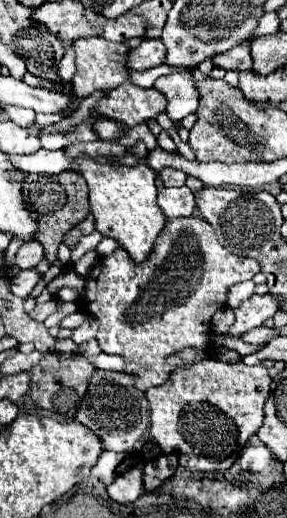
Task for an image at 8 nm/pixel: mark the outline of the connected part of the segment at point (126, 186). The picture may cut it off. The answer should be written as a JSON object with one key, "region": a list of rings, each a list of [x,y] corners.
{"region":[[[97,119],[93,127],[101,135],[101,139],[93,143],[75,143],[67,147],[67,155],[77,163],[77,167],[81,167],[81,175],[89,185],[89,203],[91,203],[91,213],[95,217],[97,231],[103,237],[115,239],[119,247],[123,247],[135,263],[143,263],[151,255],[153,243],[167,223],[167,217],[157,205],[155,173],[143,163],[135,167],[123,167],[123,165],[115,167],[115,165],[99,163],[99,157],[109,157],[109,155],[119,157],[123,151],[131,151],[133,155],[143,157],[147,153],[147,147],[143,143],[137,143],[133,149],[125,149],[117,145],[117,139],[125,133],[125,127],[121,127],[121,123],[117,121]]]}

